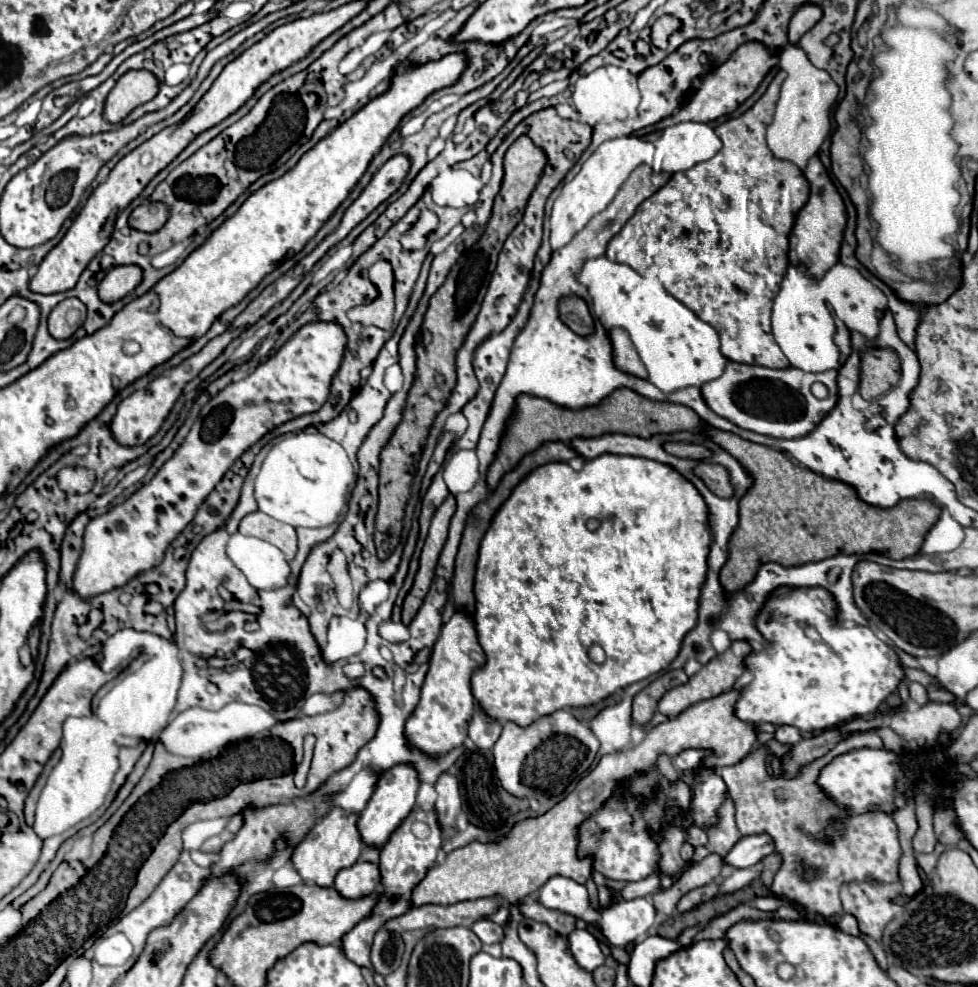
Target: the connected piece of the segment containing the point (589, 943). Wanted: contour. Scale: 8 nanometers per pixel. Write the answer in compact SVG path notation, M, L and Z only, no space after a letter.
M575 929L571 935L567 935L567 943L575 963L579 963L579 967L583 967L585 971L593 971L605 963L599 941L587 929Z

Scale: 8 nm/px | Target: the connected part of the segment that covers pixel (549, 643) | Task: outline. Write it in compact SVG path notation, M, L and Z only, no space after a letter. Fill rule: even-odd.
M601 455L591 461L585 461L583 469L575 473L567 463L547 463L527 475L511 493L511 497L497 511L491 527L487 529L477 561L477 577L475 577L475 629L479 637L479 645L485 651L487 663L471 677L471 691L481 707L481 711L499 721L499 723L515 723L519 727L531 725L535 719L543 715L551 715L559 709L567 707L589 707L597 701L609 697L615 689L625 689L627 685L647 679L663 669L677 657L679 647L687 631L691 631L697 623L697 601L699 591L707 573L707 553L711 543L711 531L707 527L707 505L699 491L685 481L669 465L629 455ZM595 519L599 523L597 529L589 529L587 521ZM599 643L607 659L603 665L595 665L587 657L587 649Z

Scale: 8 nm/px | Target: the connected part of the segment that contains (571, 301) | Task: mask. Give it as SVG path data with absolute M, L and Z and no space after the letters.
M579 297L563 299L559 313L561 313L563 323L567 323L575 333L579 333L579 335L593 333L593 319L591 319L591 313L583 299L579 299Z

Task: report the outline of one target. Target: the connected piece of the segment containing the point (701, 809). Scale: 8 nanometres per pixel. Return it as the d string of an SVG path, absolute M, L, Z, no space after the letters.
M683 751L673 759L673 765L679 767L683 781L691 787L693 791L693 801L691 801L691 811L687 817L683 817L685 825L697 823L699 827L711 825L717 821L717 809L725 799L725 783L723 779L707 767L699 769L699 761L709 755L707 751Z

